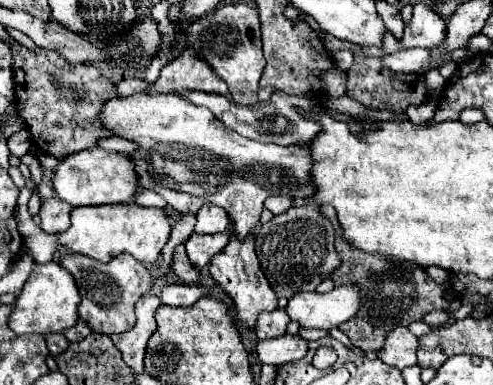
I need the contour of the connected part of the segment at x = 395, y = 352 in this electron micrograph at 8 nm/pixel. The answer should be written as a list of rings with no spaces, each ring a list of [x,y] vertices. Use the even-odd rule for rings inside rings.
[[[399,325],[389,333],[385,347],[377,355],[383,363],[403,369],[409,365],[417,365],[417,347],[419,339],[407,327]]]

